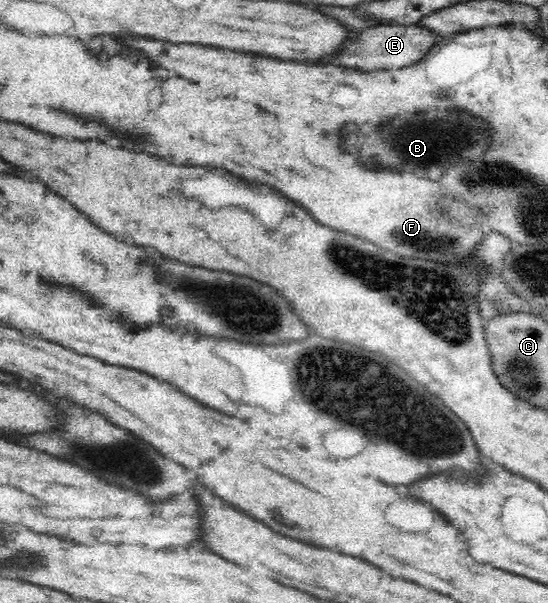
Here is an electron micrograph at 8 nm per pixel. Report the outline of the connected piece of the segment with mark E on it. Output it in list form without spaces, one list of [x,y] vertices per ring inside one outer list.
[[[381,24],[361,30],[360,36],[353,36],[349,42],[348,49],[345,52],[341,52],[341,56],[329,61],[323,61],[323,65],[345,66],[346,68],[365,70],[365,72],[404,68],[423,60],[442,38],[445,37],[425,26]]]

